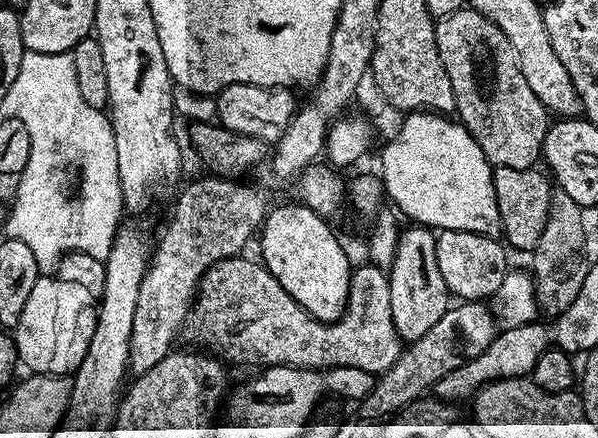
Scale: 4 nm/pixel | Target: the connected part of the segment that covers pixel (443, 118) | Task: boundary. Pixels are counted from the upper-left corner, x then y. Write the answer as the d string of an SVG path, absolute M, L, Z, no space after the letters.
M410 112L402 120L405 121L401 129L386 142L381 152L379 170L384 195L394 200L392 203L396 211L402 217L410 216L414 225L430 230L467 230L484 236L500 237L501 219L493 185L494 165L490 164L483 150L479 150L479 142L475 142L465 125L440 112Z

